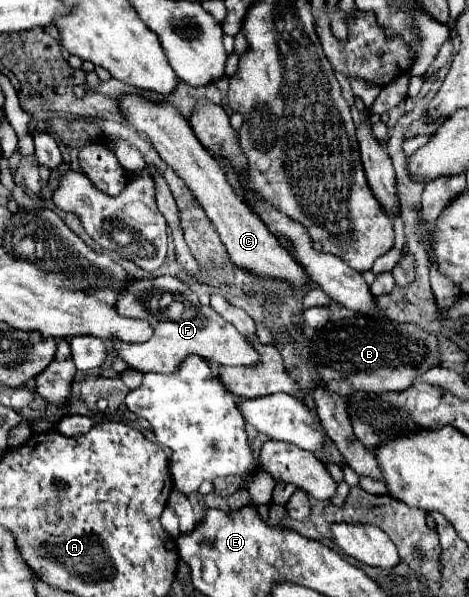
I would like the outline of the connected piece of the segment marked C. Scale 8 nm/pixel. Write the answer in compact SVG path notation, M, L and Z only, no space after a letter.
M139 95L119 97L119 101L121 101L121 109L125 113L127 123L135 127L139 133L145 133L147 137L151 137L151 143L161 155L161 159L191 189L193 197L199 201L199 205L205 209L207 217L215 225L231 261L255 275L285 279L293 283L297 289L303 289L305 281L309 279L303 267L297 261L293 261L293 255L285 247L279 245L279 241L269 233L269 229L249 209L249 205L239 195L235 195L233 187L229 185L223 173L221 163L215 157L211 157L207 149L203 149L191 125L179 115L179 111L171 103L151 103Z

